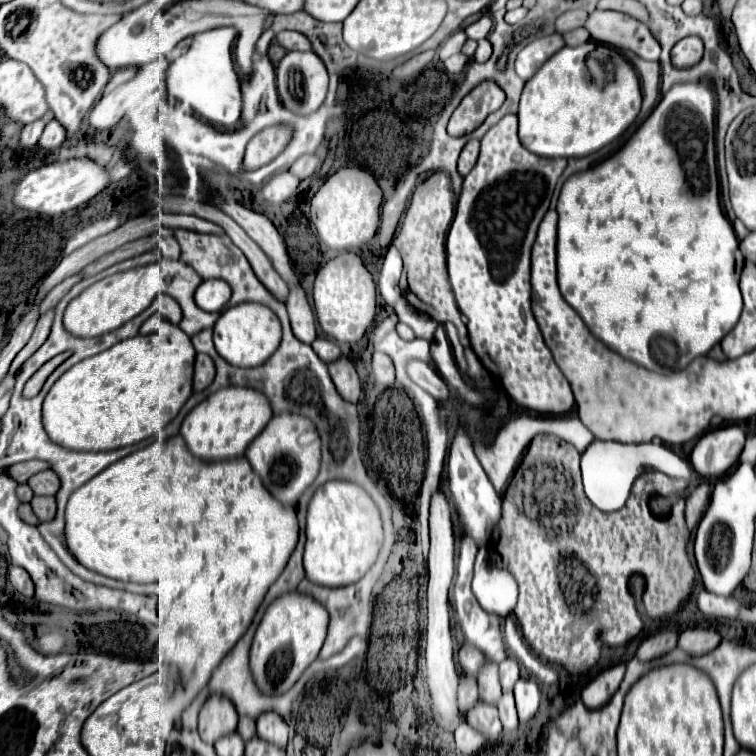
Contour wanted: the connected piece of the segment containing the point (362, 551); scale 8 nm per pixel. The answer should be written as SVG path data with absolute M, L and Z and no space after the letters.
M346 480L326 482L316 490L308 506L306 550L304 550L306 578L314 584L330 588L354 584L376 562L382 542L384 542L382 520L378 506L370 498L370 494L354 482Z

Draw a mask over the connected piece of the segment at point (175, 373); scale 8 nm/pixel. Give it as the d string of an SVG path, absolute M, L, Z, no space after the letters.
M168 324L166 330L126 338L112 348L84 358L82 362L68 368L56 384L50 388L44 400L44 428L52 442L80 452L98 452L98 450L116 450L122 446L136 444L160 432L184 406L192 394L192 372L194 372L196 350L190 342L190 336L180 330L180 326Z

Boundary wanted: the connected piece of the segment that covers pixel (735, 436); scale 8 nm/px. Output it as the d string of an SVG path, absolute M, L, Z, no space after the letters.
M736 424L710 430L696 442L690 464L704 478L720 478L738 462L744 440L746 434Z

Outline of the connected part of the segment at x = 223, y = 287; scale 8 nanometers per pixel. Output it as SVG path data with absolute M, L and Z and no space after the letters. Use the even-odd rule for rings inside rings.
M204 280L196 290L196 304L206 312L220 312L232 296L230 284L224 280Z

